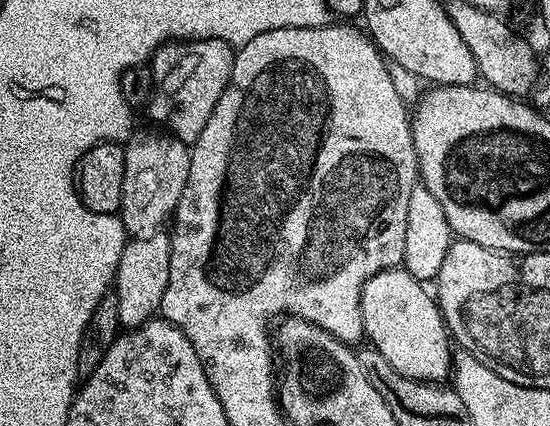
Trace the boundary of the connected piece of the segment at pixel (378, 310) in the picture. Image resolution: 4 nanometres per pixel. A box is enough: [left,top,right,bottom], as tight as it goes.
[361,267,452,382]

